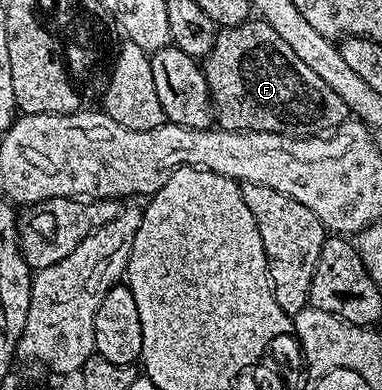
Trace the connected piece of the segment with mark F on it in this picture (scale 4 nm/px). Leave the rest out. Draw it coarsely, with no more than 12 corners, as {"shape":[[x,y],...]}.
{"shape":[[268,26],[219,31],[201,61],[230,132],[306,134],[350,107]]}

